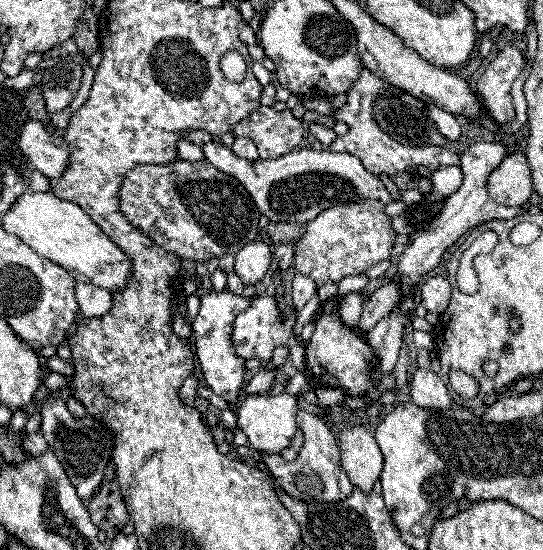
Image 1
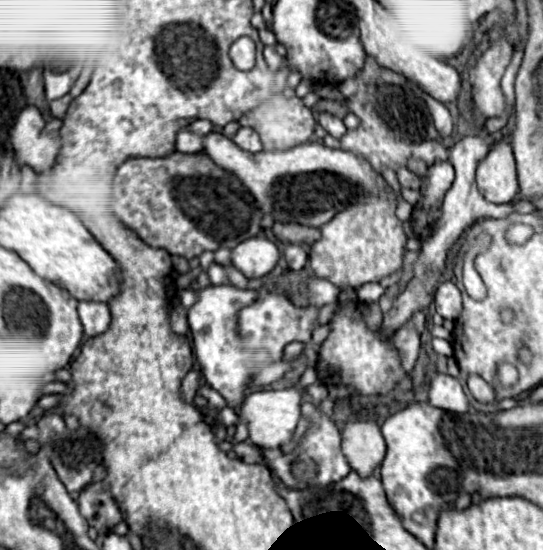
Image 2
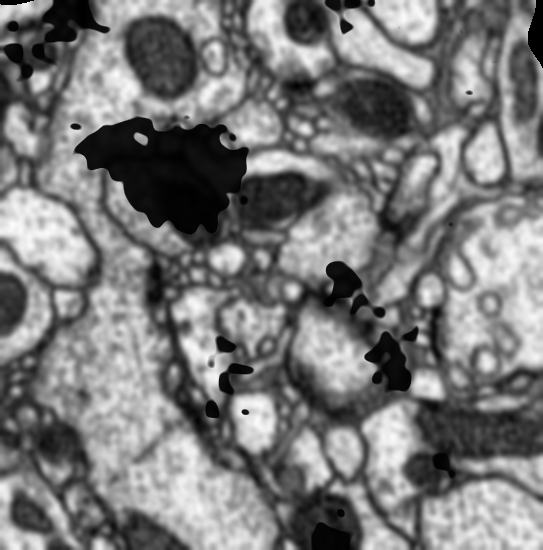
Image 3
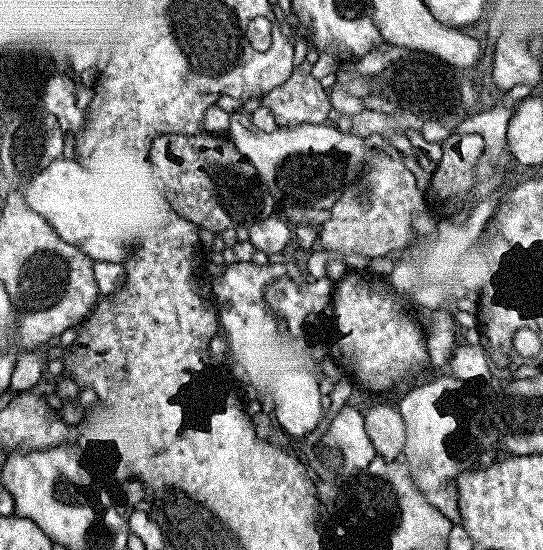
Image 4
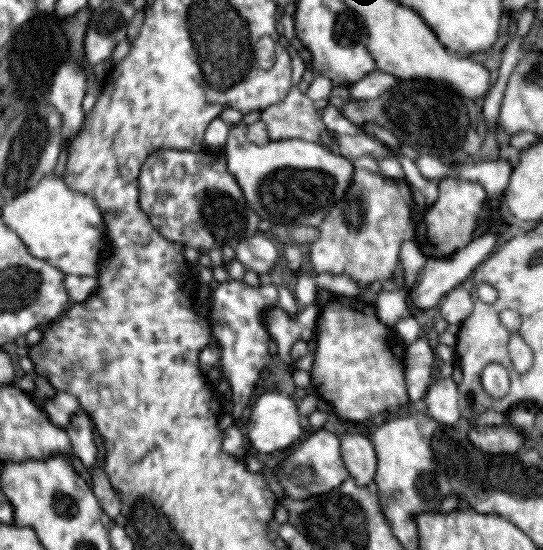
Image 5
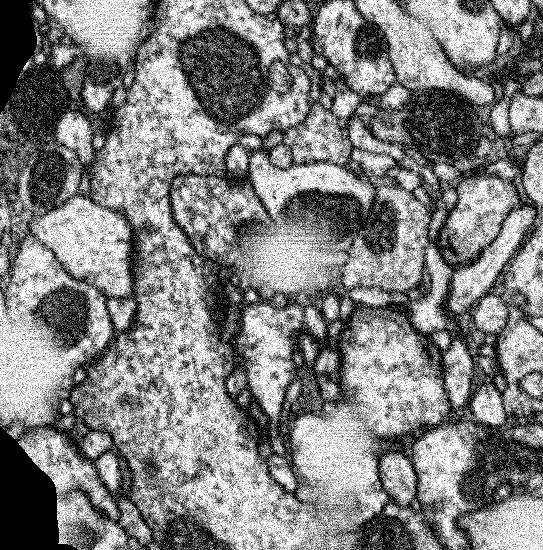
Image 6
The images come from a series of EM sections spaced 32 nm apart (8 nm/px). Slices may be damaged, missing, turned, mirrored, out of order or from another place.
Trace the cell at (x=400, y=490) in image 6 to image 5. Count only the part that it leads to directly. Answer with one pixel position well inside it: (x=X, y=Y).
(x=358, y=452)

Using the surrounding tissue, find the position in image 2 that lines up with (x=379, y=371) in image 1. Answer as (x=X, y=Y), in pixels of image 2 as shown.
(x=396, y=373)

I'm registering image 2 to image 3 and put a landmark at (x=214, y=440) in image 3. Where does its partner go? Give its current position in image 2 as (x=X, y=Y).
(x=230, y=438)

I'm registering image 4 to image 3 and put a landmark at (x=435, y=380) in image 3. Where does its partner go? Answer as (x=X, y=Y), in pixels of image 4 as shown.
(x=477, y=359)

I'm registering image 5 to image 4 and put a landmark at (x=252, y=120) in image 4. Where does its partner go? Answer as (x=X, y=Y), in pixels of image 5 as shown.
(x=246, y=135)

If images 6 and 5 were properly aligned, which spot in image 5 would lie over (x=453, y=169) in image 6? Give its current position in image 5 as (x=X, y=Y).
(x=435, y=164)

